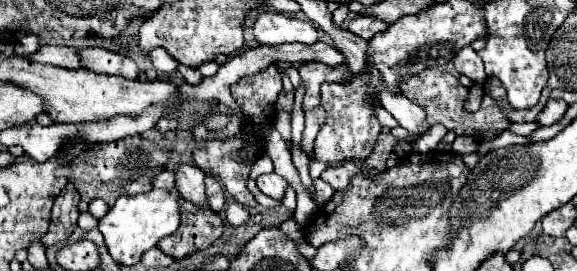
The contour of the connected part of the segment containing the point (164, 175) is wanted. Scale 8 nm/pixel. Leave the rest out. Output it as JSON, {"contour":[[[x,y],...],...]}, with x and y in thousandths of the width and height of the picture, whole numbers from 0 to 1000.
{"contour":[[[284,624],[277,631],[267,668],[263,668],[263,690],[274,690],[274,697],[302,697],[302,638]]]}

